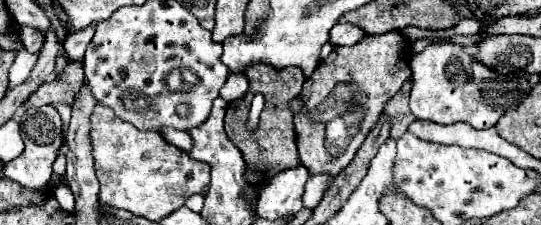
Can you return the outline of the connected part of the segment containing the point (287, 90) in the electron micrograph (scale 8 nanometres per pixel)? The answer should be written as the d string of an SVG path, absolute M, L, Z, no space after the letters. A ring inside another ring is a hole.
M264 62L250 64L244 74L250 80L250 88L240 100L228 104L224 128L226 128L228 138L238 146L238 150L242 152L242 156L246 160L246 166L248 166L246 178L256 186L264 186L278 172L300 164L298 148L296 148L294 118L292 118L292 112L288 110L288 102L300 94L306 78L298 66L288 66L288 68L280 70L280 68L274 68L274 66L264 64ZM254 94L264 96L264 110L262 110L258 128L254 132L250 132L246 128L246 120L248 120L248 112L250 112L250 104L252 104Z

